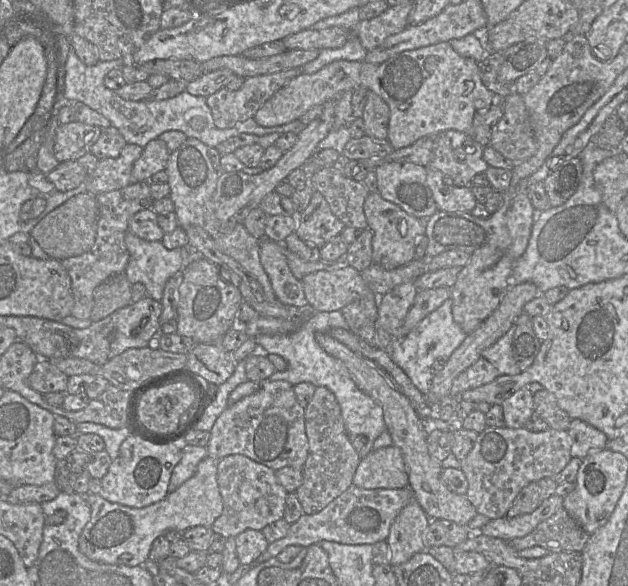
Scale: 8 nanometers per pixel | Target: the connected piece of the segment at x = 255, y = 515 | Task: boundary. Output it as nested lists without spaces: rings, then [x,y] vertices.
[[[228,455],[218,461],[217,482],[223,499],[223,511],[211,529],[223,537],[236,537],[247,529],[261,531],[284,517],[288,492],[277,481],[275,471],[244,455]]]

